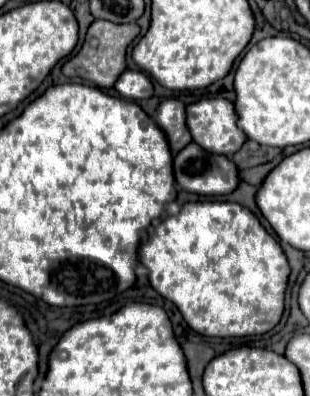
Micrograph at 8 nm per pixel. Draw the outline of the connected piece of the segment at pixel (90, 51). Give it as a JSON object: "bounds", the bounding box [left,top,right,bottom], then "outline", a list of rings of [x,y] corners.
{"bounds":[62,20,140,88],"outline":[[[96,20],[88,28],[82,50],[64,64],[62,74],[70,78],[76,76],[82,80],[90,80],[100,88],[114,88],[118,76],[126,70],[126,50],[138,34],[140,34],[140,26],[136,22],[134,24],[112,24],[106,20]]]}

